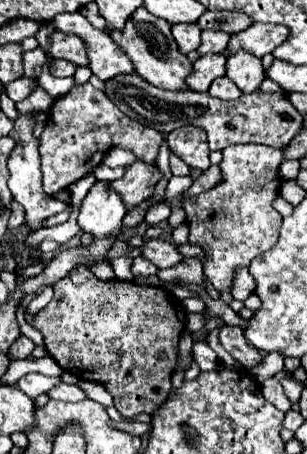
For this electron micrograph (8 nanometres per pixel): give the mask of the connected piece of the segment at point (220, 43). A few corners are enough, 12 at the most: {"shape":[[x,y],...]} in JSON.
{"shape":[[202,30],[198,54],[224,52],[230,34]]}

